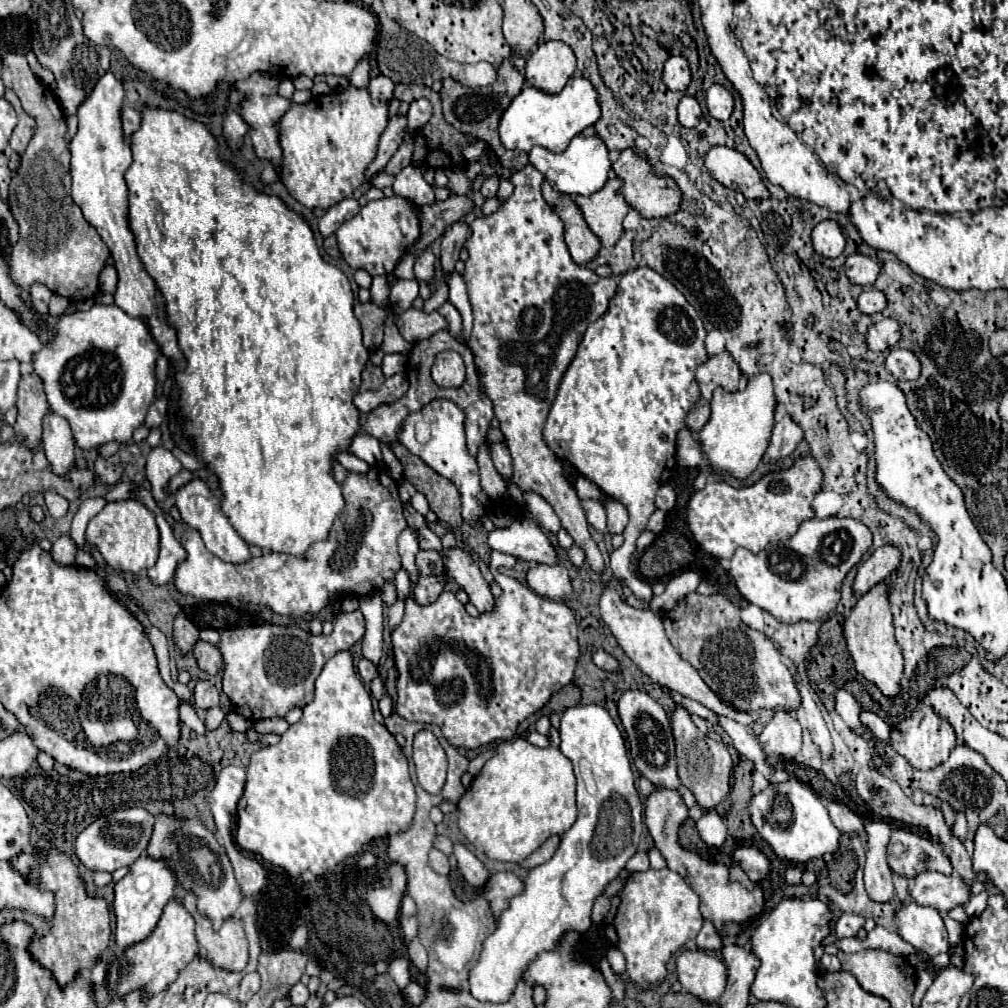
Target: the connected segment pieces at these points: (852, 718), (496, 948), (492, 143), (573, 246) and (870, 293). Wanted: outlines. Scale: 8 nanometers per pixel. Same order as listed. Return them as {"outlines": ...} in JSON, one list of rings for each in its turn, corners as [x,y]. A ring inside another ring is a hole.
{"outlines":[[[[839,689],[839,691],[837,691],[835,711],[843,717],[843,721],[847,723],[847,727],[849,727],[851,731],[855,731],[855,733],[861,735],[861,737],[873,739],[869,727],[865,727],[865,725],[861,723],[861,719],[859,719],[859,715],[861,715],[861,705],[855,701],[855,697],[853,697],[849,691],[845,691],[845,689]]],[[[577,705],[561,715],[561,753],[571,759],[577,777],[577,821],[561,835],[555,855],[529,871],[525,891],[511,899],[497,929],[487,937],[477,965],[471,969],[471,993],[479,1001],[507,1001],[521,973],[539,951],[549,951],[567,929],[585,933],[591,927],[593,901],[617,879],[627,859],[635,855],[643,805],[635,789],[635,777],[627,757],[625,739],[611,715],[599,705]]],[[[505,59],[497,71],[497,81],[489,87],[469,89],[469,87],[459,85],[455,79],[443,79],[443,89],[439,91],[439,95],[443,99],[443,115],[445,115],[447,123],[451,123],[455,129],[459,129],[465,135],[485,141],[489,145],[489,149],[495,153],[495,157],[499,159],[499,163],[513,171],[521,171],[527,165],[527,153],[521,153],[517,149],[513,149],[513,151],[505,149],[497,137],[497,125],[499,125],[501,115],[513,101],[513,97],[517,97],[521,93],[523,85],[525,85],[525,77],[515,69],[515,65],[509,59]]],[[[543,181],[541,191],[543,199],[559,213],[565,223],[565,243],[573,261],[579,265],[587,265],[599,253],[601,241],[597,241],[597,235],[589,229],[581,209],[577,209],[575,201],[569,195],[553,191],[547,181]]],[[[867,287],[859,299],[857,299],[857,307],[861,313],[873,315],[873,313],[881,313],[887,305],[887,297],[885,293],[881,293],[877,287]]]]}

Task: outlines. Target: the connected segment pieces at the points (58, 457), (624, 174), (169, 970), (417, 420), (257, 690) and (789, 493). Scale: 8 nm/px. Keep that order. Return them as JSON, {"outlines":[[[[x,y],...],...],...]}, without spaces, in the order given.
{"outlines":[[[[49,411],[43,419],[43,445],[45,455],[55,473],[63,475],[75,463],[75,441],[65,417]]],[[[625,149],[621,151],[619,159],[613,163],[613,171],[617,177],[625,179],[625,187],[621,187],[621,193],[625,195],[625,201],[639,211],[641,217],[667,217],[673,215],[679,205],[681,205],[681,189],[679,185],[669,177],[669,175],[659,175],[653,171],[647,155],[635,151],[635,149]]],[[[171,899],[161,915],[161,921],[157,923],[155,931],[141,943],[135,943],[133,947],[129,947],[127,951],[119,953],[107,971],[107,979],[109,979],[109,987],[117,993],[117,995],[125,995],[133,989],[143,987],[147,997],[163,991],[171,981],[175,981],[177,973],[181,969],[185,969],[187,963],[191,963],[191,959],[199,953],[199,945],[195,939],[195,919],[193,915],[175,899]]],[[[435,399],[429,405],[425,405],[417,413],[409,413],[405,421],[401,423],[401,429],[397,433],[397,439],[425,465],[429,465],[433,471],[439,475],[447,477],[449,481],[455,483],[455,487],[461,493],[463,501],[463,517],[481,517],[485,515],[485,509],[491,511],[491,499],[487,493],[481,489],[479,483],[479,467],[475,457],[469,455],[467,445],[465,445],[465,431],[463,431],[463,411],[453,403],[445,399]]],[[[357,609],[353,613],[341,613],[333,621],[331,635],[311,635],[299,627],[279,627],[279,625],[263,625],[263,627],[241,627],[235,631],[221,631],[219,649],[225,657],[223,669],[223,693],[231,701],[231,709],[243,715],[249,721],[259,721],[263,717],[285,717],[285,713],[293,707],[305,707],[313,701],[313,683],[321,673],[323,665],[343,649],[349,649],[365,635],[365,619]]],[[[801,455],[793,461],[789,469],[781,471],[769,471],[765,473],[759,481],[755,481],[749,487],[737,489],[729,481],[719,479],[719,481],[710,481],[702,490],[695,491],[687,506],[687,515],[689,515],[689,529],[695,535],[697,543],[711,553],[717,559],[731,559],[737,547],[747,547],[753,553],[761,551],[767,547],[771,541],[787,541],[797,533],[799,525],[811,517],[815,517],[815,511],[811,509],[813,499],[821,491],[823,485],[823,471],[813,455]]]]}

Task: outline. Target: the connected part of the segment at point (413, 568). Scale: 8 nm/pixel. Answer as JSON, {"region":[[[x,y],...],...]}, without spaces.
{"region":[[[405,529],[401,535],[399,535],[399,557],[401,557],[401,567],[409,573],[411,577],[411,583],[417,583],[419,579],[419,573],[417,573],[417,565],[415,565],[415,555],[419,551],[419,545],[417,545],[417,537],[413,533],[413,529]]]}

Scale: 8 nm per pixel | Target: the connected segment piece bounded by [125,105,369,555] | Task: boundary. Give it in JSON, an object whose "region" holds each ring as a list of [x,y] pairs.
{"region":[[[143,105],[141,127],[129,137],[129,145],[133,151],[133,163],[125,173],[125,181],[129,187],[129,229],[135,235],[137,253],[143,267],[155,279],[159,291],[165,295],[165,311],[169,317],[167,321],[177,329],[179,349],[187,359],[187,367],[181,375],[177,375],[177,387],[181,391],[179,405],[185,415],[183,433],[189,441],[195,442],[199,459],[217,473],[223,491],[221,509],[229,517],[235,531],[247,543],[253,543],[261,549],[303,555],[309,545],[327,539],[335,517],[345,505],[341,487],[329,475],[329,469],[333,453],[345,451],[359,427],[359,411],[355,409],[351,399],[357,393],[361,371],[365,361],[369,359],[369,351],[363,347],[361,327],[353,315],[353,293],[349,279],[341,269],[323,261],[313,231],[303,215],[287,209],[287,205],[277,195],[259,193],[253,185],[245,181],[245,177],[233,163],[221,159],[219,143],[205,123],[199,123],[179,111]]]}

